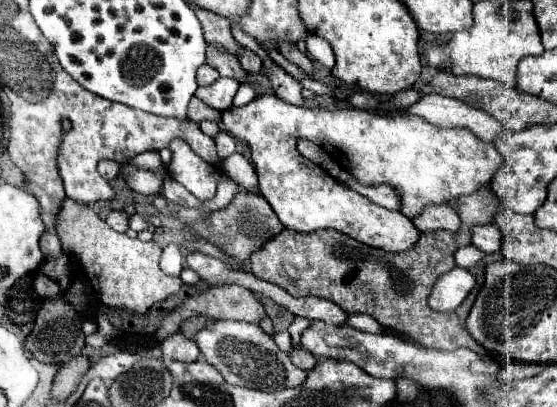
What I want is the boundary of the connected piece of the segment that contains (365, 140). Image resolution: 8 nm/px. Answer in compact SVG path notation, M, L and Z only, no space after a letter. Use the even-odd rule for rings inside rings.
M430 93L402 113L408 115L386 117L368 111L312 111L286 103L276 95L260 95L244 107L232 105L223 111L222 129L250 145L252 163L260 179L260 195L266 197L288 229L310 233L330 227L370 247L400 253L418 241L420 231L410 219L416 219L426 205L448 205L462 195L478 191L490 183L502 165L502 155L494 147L502 125L486 111L454 97ZM300 137L332 153L360 183L388 183L396 187L402 197L400 213L374 207L368 199L356 195L356 191L340 187L336 179L298 153L296 141Z

